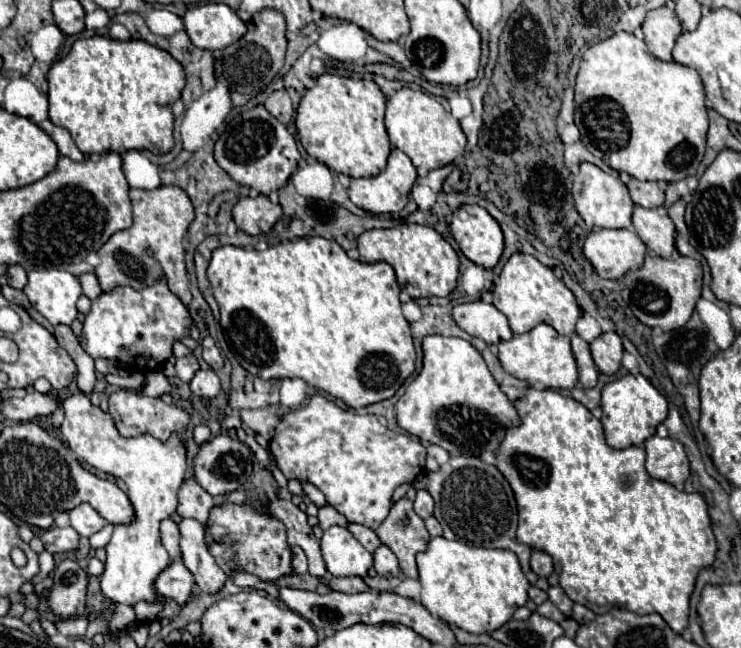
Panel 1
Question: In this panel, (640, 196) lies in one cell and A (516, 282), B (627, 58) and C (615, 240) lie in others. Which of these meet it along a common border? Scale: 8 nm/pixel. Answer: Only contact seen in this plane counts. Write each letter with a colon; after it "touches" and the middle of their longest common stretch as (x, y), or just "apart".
A: apart
B: touches (646, 180)
C: apart

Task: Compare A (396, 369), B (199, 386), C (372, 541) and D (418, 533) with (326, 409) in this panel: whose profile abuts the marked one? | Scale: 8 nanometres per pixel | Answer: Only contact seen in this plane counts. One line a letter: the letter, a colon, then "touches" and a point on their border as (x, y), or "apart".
A: touches (331, 398)
B: apart
C: touches (363, 525)
D: touches (385, 517)

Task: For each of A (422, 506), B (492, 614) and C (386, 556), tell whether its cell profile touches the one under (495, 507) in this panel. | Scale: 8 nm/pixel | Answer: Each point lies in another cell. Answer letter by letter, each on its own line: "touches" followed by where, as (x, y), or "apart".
A: touches (431, 496)
B: touches (488, 547)
C: apart

